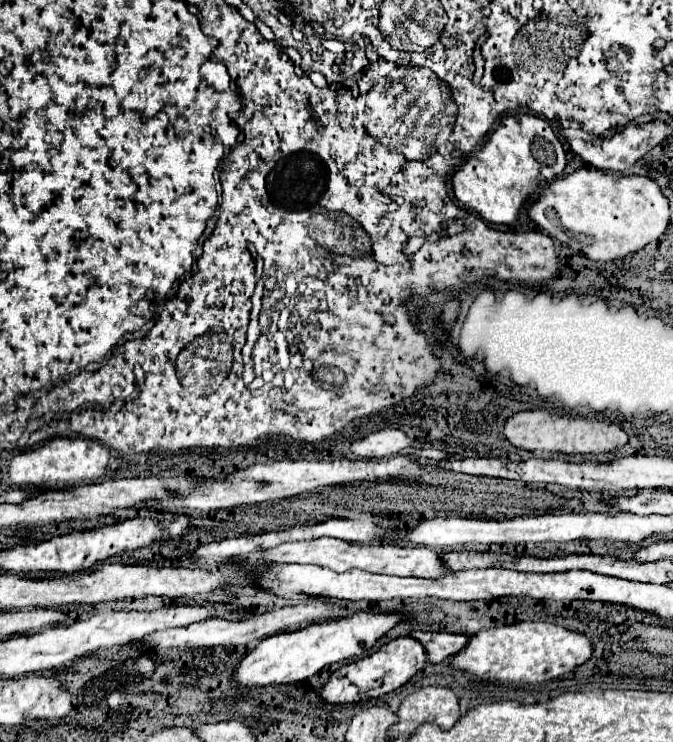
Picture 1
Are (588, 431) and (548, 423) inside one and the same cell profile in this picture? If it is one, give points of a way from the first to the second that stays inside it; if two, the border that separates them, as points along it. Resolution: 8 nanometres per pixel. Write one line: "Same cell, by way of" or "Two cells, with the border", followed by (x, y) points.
Same cell, by way of (566, 432)

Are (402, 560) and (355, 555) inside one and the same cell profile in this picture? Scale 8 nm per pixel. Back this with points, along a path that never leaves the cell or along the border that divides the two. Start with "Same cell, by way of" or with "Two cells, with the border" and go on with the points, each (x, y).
Same cell, by way of (379, 562)

